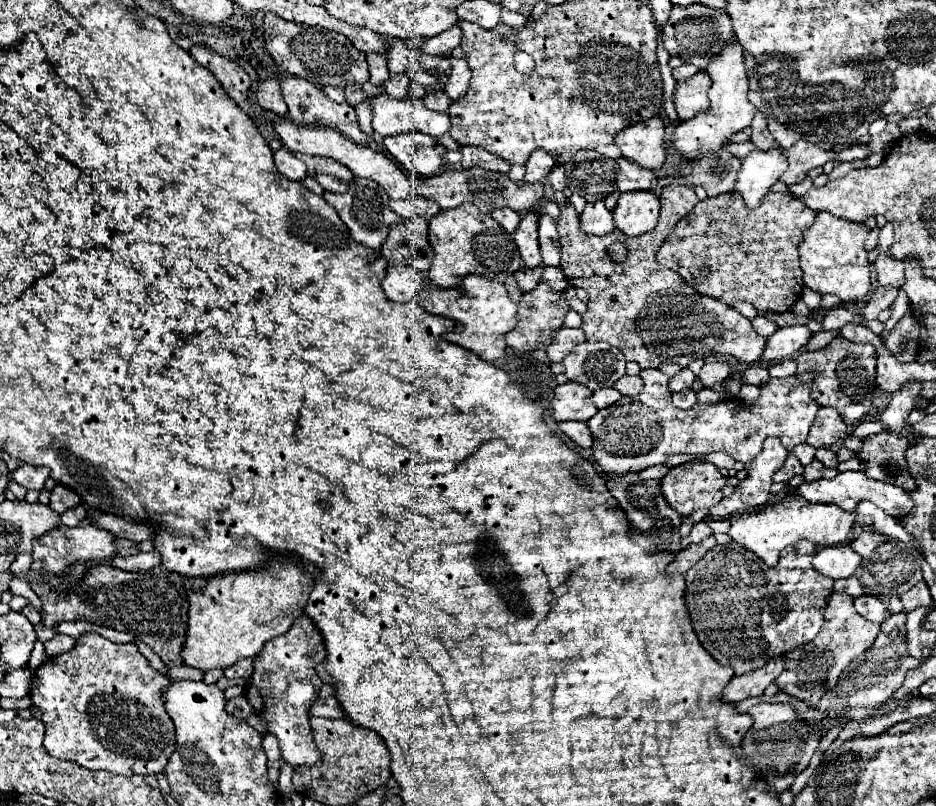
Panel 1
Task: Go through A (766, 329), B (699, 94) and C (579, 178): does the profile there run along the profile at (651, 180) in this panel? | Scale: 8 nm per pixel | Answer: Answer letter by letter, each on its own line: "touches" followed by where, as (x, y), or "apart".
A: apart
B: apart
C: touches (616, 176)

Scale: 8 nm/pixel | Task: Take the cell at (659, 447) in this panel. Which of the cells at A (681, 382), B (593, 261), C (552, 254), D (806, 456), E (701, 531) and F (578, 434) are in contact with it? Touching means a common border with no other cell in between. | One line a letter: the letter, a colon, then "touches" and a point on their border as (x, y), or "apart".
A: touches (668, 386)
B: touches (649, 368)
C: apart
D: touches (797, 445)
E: apart
F: touches (591, 435)

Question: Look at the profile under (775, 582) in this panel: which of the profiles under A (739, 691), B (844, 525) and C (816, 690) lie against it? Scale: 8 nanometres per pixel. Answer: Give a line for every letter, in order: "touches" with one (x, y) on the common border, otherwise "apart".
A: touches (760, 667)
B: touches (779, 555)
C: touches (818, 630)

